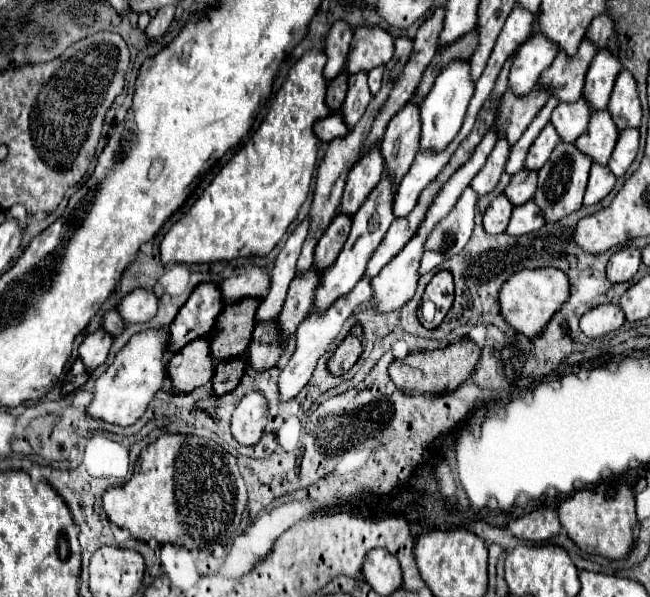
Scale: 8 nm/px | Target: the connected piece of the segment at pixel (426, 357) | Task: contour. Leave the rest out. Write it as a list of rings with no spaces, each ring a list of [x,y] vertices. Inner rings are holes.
[[[464,339],[464,341],[454,343],[454,345],[448,345],[444,349],[422,351],[422,353],[406,355],[404,359],[392,361],[390,363],[390,377],[406,393],[444,395],[444,393],[454,391],[464,379],[468,379],[472,375],[478,359],[480,359],[480,347],[474,341]]]

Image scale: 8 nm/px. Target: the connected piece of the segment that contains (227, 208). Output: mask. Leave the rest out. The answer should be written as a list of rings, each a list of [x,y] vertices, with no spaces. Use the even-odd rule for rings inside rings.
[[[318,49],[306,51],[302,59],[290,69],[288,79],[278,89],[272,99],[272,105],[262,119],[256,133],[244,143],[242,149],[234,153],[234,157],[220,169],[220,173],[212,179],[212,183],[204,189],[202,197],[184,213],[164,235],[160,241],[160,261],[162,263],[228,263],[238,257],[266,257],[276,243],[286,233],[288,225],[296,219],[298,209],[308,197],[310,181],[316,169],[316,157],[320,141],[314,135],[314,123],[322,117],[328,117],[326,107],[326,79],[322,75],[326,63],[326,55]]]

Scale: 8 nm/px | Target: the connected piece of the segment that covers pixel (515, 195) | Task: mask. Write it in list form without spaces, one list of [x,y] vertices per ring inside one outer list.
[[[522,169],[520,173],[512,175],[510,183],[504,189],[504,195],[508,197],[508,201],[514,207],[518,207],[518,205],[530,201],[534,197],[534,191],[536,191],[536,171]]]

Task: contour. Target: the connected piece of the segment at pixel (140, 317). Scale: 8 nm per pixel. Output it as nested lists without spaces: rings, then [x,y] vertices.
[[[146,289],[132,291],[118,305],[118,313],[126,321],[126,325],[150,321],[156,315],[156,309],[158,309],[158,299],[152,291]]]

